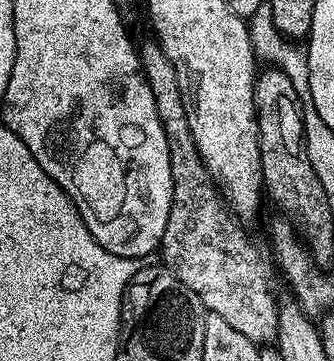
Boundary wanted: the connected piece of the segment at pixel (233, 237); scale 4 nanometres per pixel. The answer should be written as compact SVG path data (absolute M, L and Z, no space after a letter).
M153 38L140 45L139 55L141 71L155 94L155 110L159 110L159 122L163 122L163 134L167 134L167 150L171 154L171 214L159 249L159 256L165 259L162 260L164 267L201 299L206 313L219 314L219 318L224 318L255 345L272 345L277 338L279 300L273 297L269 264L245 233L246 225L229 211L195 146L171 58L163 54L160 44Z

